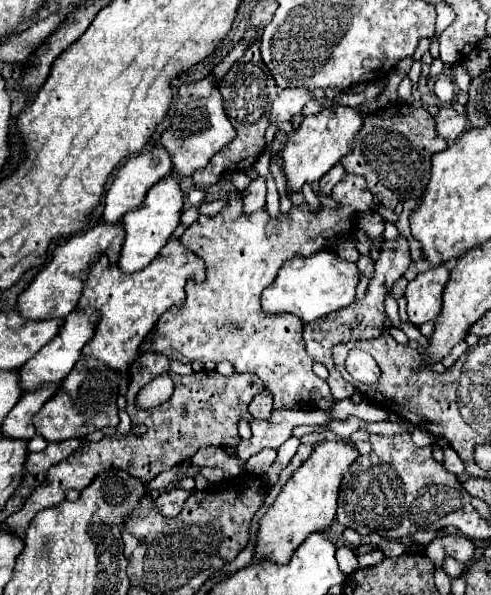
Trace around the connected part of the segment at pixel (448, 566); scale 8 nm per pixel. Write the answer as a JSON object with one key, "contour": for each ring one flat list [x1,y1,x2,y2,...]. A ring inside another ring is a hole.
{"contour":[[447,556,447,560,443,562,443,570,451,576,451,578,455,578,455,576,459,576,461,572,463,572,463,562,457,562,455,558,451,558,451,556]]}

